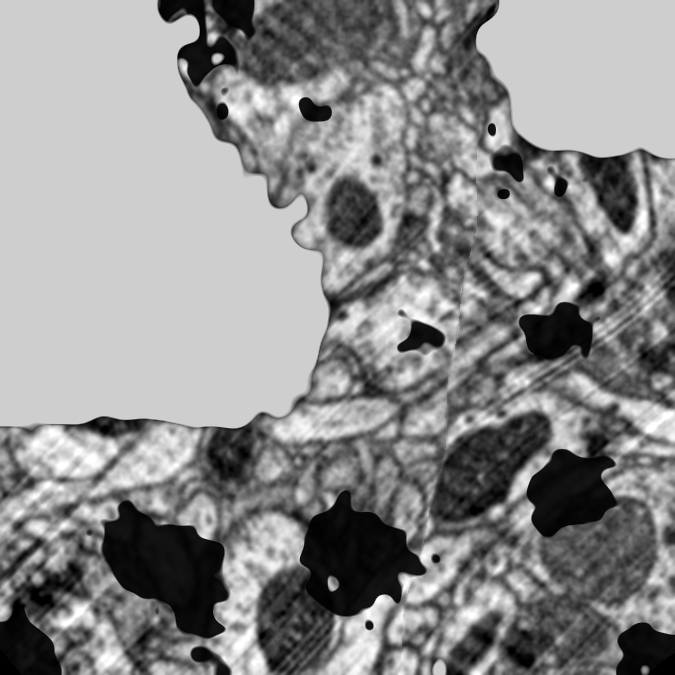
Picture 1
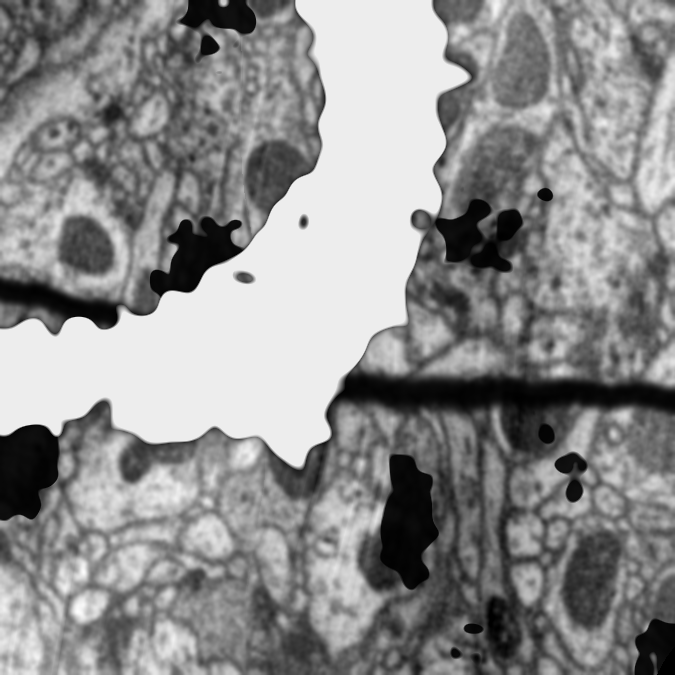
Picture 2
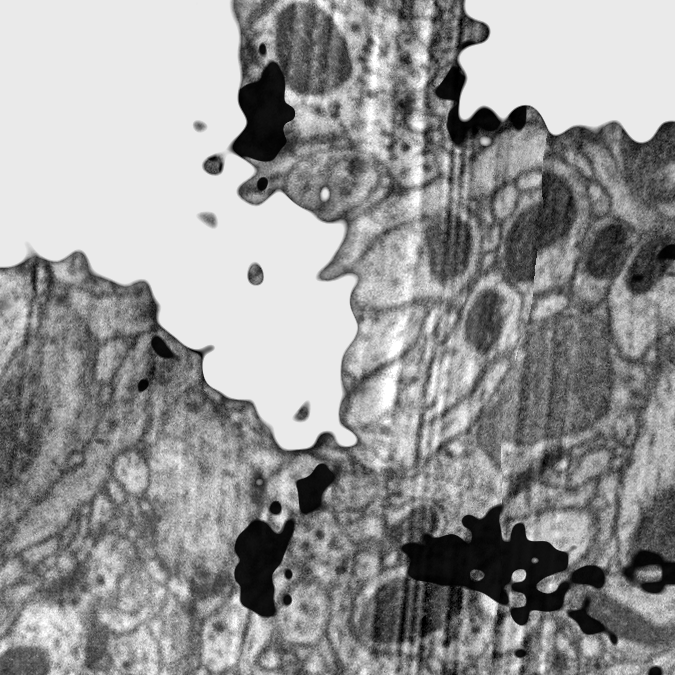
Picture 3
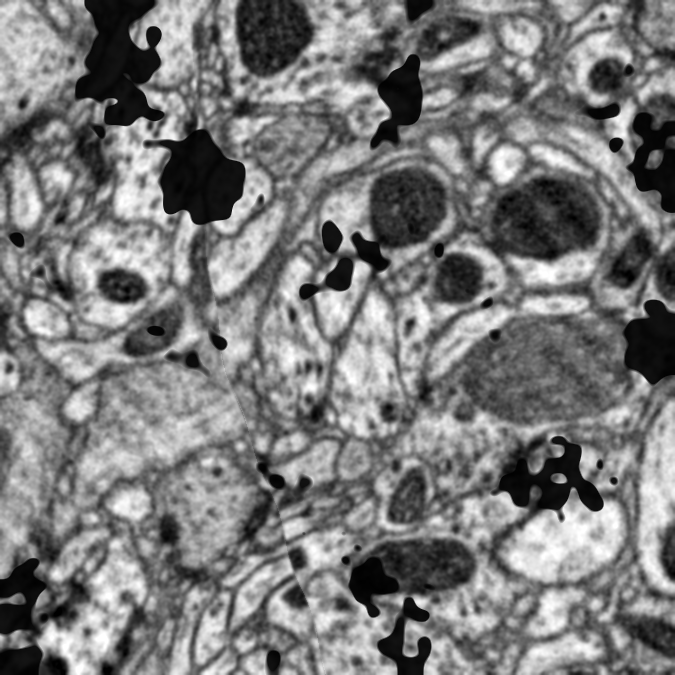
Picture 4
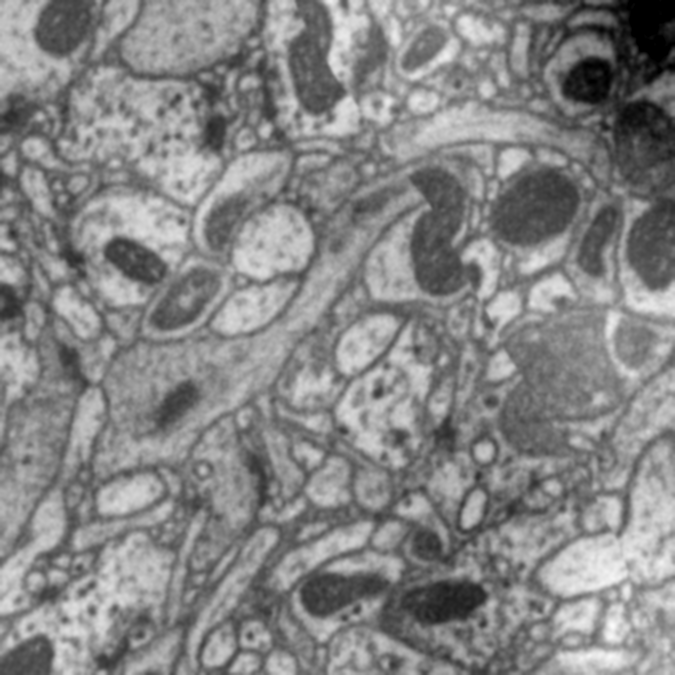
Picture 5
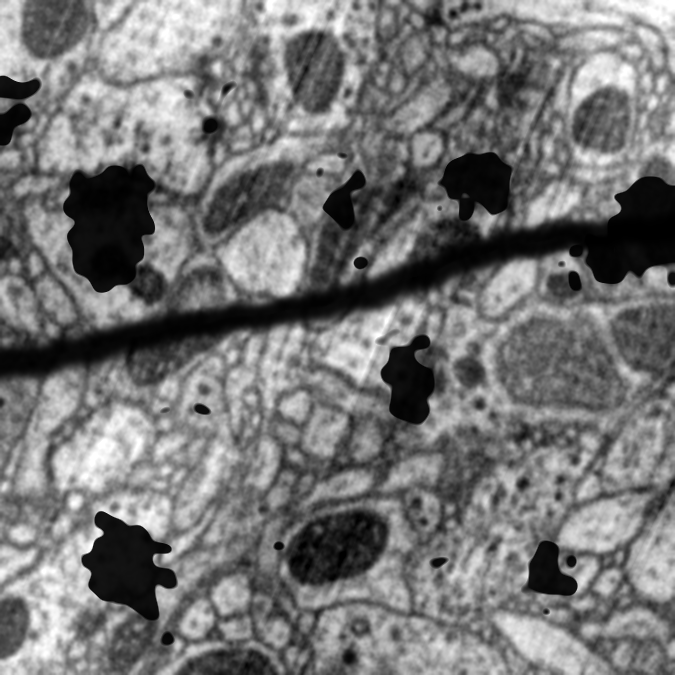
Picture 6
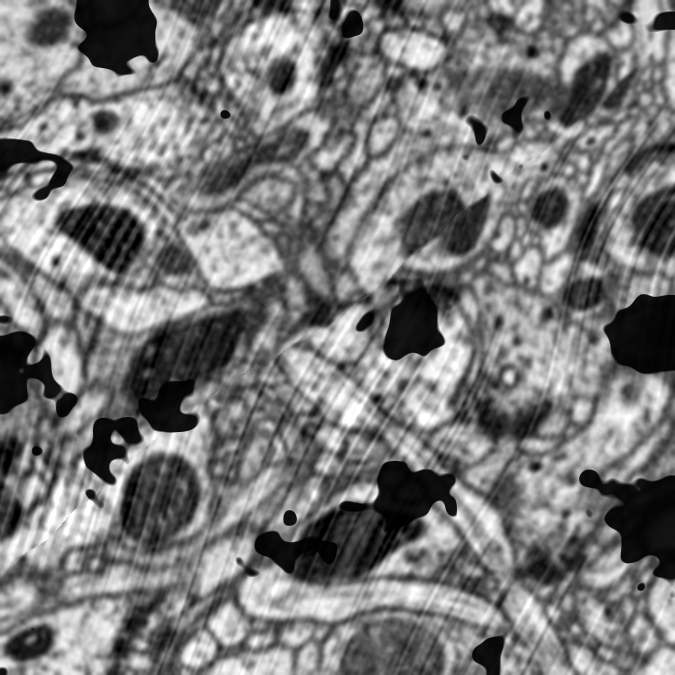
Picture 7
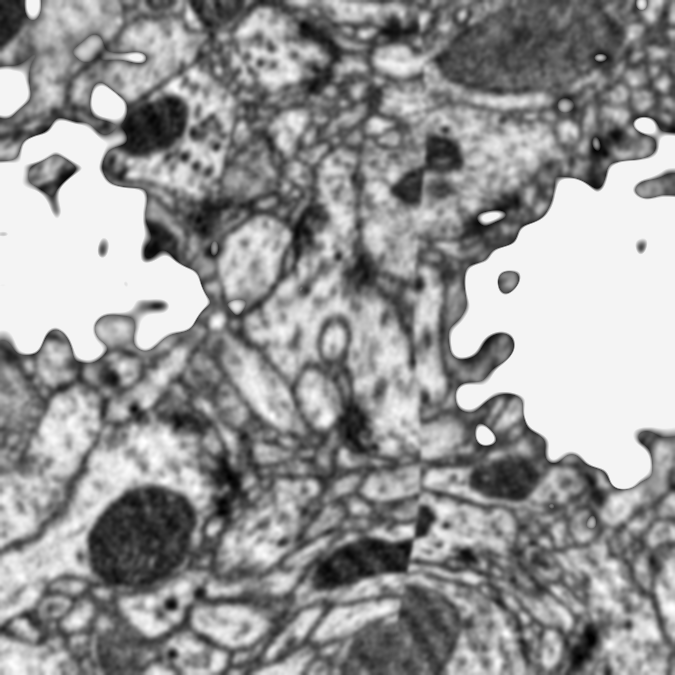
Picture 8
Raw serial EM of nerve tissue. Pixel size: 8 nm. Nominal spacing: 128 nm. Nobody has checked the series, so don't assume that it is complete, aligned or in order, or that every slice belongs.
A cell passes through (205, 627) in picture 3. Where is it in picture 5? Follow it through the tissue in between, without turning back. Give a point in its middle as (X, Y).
(220, 646)

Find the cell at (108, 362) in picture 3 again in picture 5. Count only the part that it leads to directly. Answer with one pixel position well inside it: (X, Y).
(3, 594)

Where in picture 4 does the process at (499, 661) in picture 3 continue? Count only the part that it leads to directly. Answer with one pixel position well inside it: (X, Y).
(586, 646)

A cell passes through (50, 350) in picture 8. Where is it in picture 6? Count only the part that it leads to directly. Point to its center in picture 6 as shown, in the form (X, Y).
(13, 300)

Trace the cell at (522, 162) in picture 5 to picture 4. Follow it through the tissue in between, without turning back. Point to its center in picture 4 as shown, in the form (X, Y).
(508, 161)

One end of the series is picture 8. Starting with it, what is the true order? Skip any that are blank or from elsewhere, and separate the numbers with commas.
8, 1, 7, 2, 6, 5, 4, 3

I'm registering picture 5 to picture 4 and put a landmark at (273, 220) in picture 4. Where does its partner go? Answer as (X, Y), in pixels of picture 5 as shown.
(312, 271)

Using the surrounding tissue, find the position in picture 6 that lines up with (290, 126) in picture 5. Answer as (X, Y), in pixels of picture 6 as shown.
(283, 124)

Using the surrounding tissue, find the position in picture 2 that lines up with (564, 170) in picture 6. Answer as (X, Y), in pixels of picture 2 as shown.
(281, 44)

